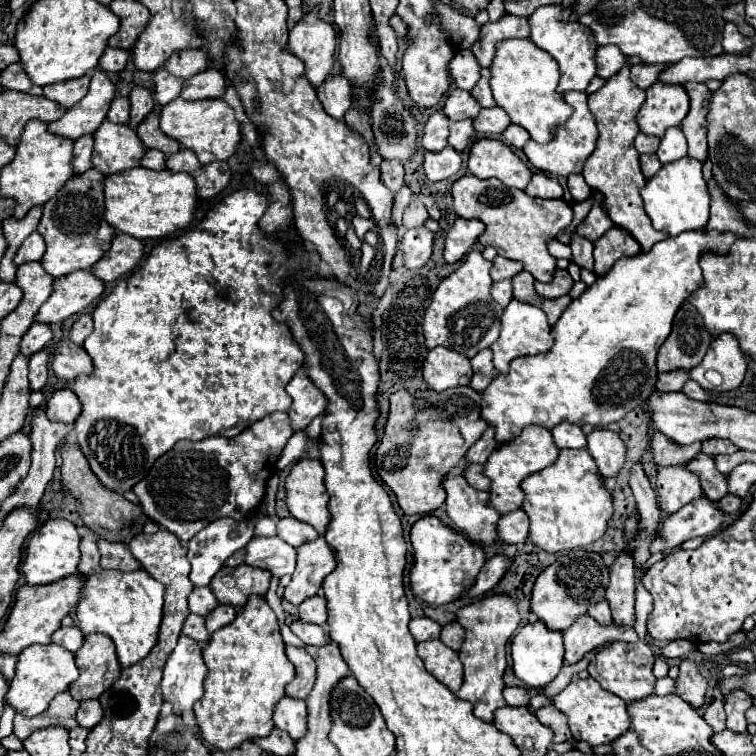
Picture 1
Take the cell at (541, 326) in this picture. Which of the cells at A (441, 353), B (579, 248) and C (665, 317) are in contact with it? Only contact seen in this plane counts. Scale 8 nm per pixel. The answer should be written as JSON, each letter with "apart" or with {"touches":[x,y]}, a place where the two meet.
{"A":"apart","B":"apart","C":{"touches":[529,354]}}

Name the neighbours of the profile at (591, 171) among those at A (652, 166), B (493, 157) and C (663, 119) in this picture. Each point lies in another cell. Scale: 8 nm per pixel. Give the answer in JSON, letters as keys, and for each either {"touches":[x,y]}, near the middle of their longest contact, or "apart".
{"A":{"touches":[640,168]},"B":"apart","C":{"touches":[638,111]}}

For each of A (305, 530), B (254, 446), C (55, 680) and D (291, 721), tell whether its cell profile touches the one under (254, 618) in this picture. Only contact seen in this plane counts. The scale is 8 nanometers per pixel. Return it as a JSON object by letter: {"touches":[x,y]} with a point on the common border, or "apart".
{"A":"apart","B":"apart","C":"apart","D":{"touches":[274,708]}}

